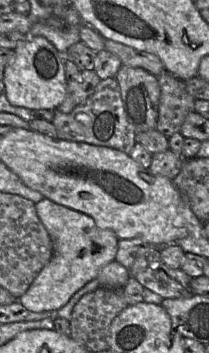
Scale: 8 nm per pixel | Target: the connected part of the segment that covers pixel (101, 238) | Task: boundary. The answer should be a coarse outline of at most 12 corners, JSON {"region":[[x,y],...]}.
{"region":[[47,197],[54,254],[18,300],[57,311],[115,261],[119,238]]}

